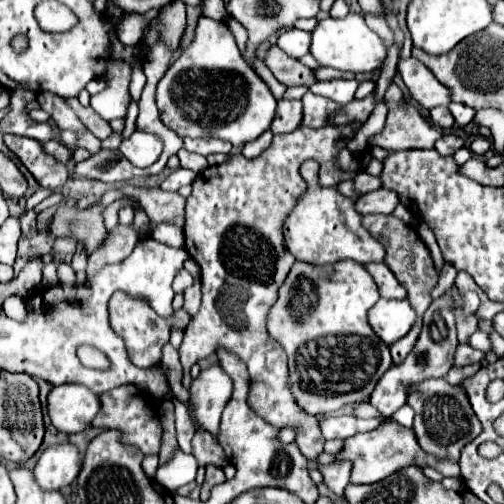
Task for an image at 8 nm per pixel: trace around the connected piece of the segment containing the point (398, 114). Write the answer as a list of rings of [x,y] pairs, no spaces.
[[[389,104],[389,114],[383,132],[369,138],[371,146],[381,146],[389,152],[411,148],[433,148],[443,136],[441,128],[429,124],[413,106],[401,108]]]

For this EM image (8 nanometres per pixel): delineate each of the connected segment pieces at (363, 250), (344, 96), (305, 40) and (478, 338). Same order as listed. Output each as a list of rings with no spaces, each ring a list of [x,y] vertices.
[[[314,160],[305,161],[300,167],[301,176],[306,178],[307,190],[283,222],[283,238],[287,250],[295,256],[295,260],[307,264],[331,264],[345,258],[355,260],[359,264],[383,262],[385,250],[363,228],[361,216],[353,208],[353,200],[343,198],[337,188],[320,186],[318,170],[319,164]]]
[[[327,80],[327,82],[315,82],[313,84],[313,94],[327,96],[339,104],[349,104],[355,96],[359,82],[357,80]]]
[[[291,28],[285,30],[279,38],[277,38],[277,46],[291,58],[301,58],[309,52],[309,44],[311,44],[311,34]]]
[[[477,330],[475,334],[471,334],[471,336],[469,336],[469,340],[467,340],[467,344],[469,344],[471,348],[481,350],[481,352],[489,352],[489,350],[491,350],[489,336],[487,336],[485,332],[481,332],[481,330]]]

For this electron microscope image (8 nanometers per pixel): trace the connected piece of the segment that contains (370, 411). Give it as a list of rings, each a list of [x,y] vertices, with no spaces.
[[[363,400],[361,404],[353,406],[353,416],[357,416],[357,418],[373,418],[373,416],[379,416],[379,412],[375,412],[375,408],[371,408],[371,404],[367,400]]]

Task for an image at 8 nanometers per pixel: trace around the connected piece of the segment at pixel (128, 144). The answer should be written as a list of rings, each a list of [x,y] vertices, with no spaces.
[[[133,132],[129,138],[125,138],[118,147],[121,154],[133,164],[140,168],[146,168],[153,164],[161,154],[161,140],[153,134],[144,132]]]

